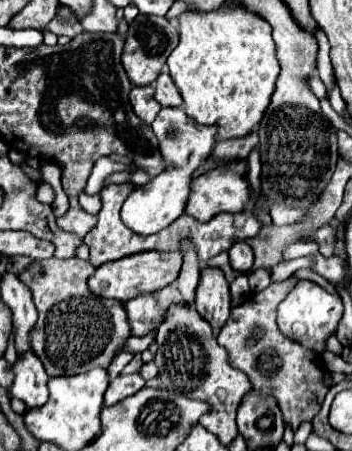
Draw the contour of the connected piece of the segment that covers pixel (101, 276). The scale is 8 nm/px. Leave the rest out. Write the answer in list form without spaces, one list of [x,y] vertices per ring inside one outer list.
[[[145,251],[141,255],[129,255],[125,259],[119,259],[117,263],[105,263],[105,265],[97,267],[95,275],[89,279],[89,289],[95,295],[113,297],[113,299],[125,303],[137,295],[155,293],[155,291],[171,285],[179,277],[181,263],[183,263],[183,255],[179,251],[167,251],[167,253]]]

